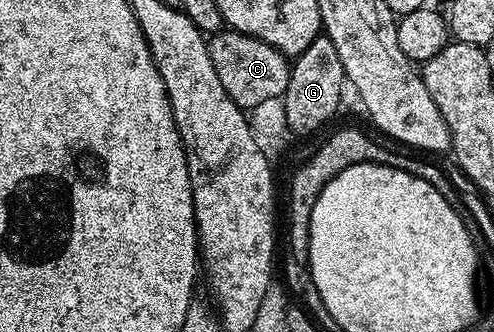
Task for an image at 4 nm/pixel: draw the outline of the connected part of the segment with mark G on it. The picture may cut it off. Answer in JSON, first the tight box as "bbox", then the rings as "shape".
{"bbox":[284,33,347,132],"shape":[[[324,33],[317,36],[301,55],[292,60],[284,101],[287,125],[290,132],[317,131],[341,107],[341,90],[346,90],[347,80],[339,52]]]}

